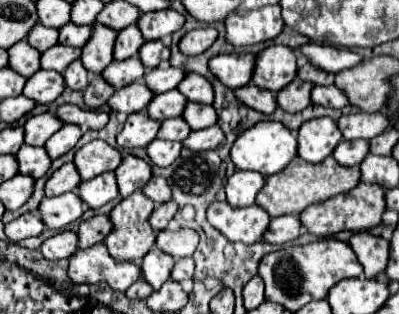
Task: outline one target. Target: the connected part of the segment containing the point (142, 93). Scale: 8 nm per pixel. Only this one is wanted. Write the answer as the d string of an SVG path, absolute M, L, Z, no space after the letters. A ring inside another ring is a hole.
M139 81L127 85L127 87L121 87L121 89L115 89L115 93L109 97L107 105L113 109L113 111L123 111L123 113L137 113L137 111L145 111L147 103L151 101L153 93Z

